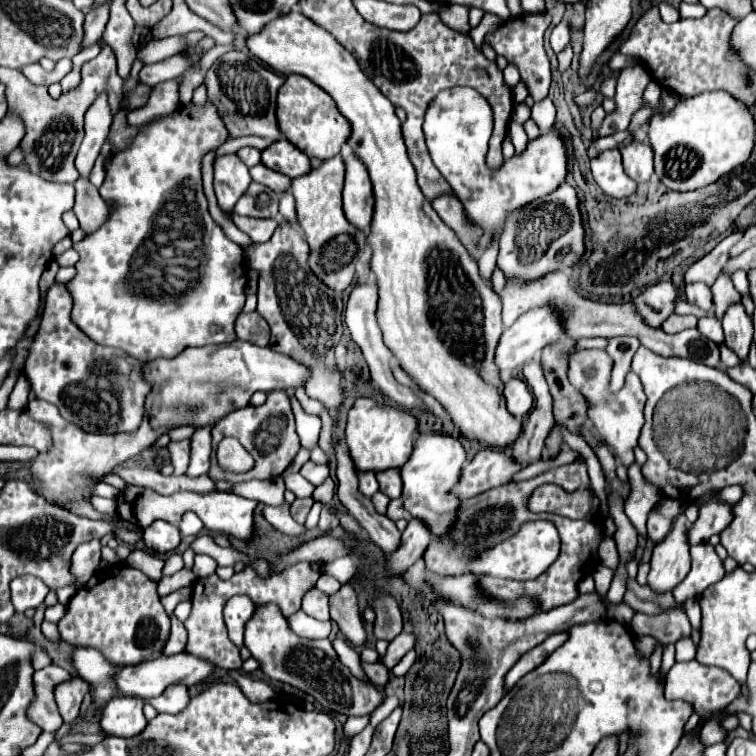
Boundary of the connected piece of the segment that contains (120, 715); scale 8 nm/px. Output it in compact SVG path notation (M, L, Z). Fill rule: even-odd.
M120 695L112 699L102 717L102 729L108 731L110 735L120 735L120 737L134 737L146 727L146 719L142 713L146 701L140 701L140 697L128 697Z

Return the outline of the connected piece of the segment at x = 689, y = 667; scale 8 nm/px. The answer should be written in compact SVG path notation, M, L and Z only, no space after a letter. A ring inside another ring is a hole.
M684 661L684 663L674 663L674 667L668 671L664 691L668 699L684 699L694 705L700 717L706 717L714 711L724 709L740 693L740 685L728 673L724 673L724 669L704 667L698 661Z

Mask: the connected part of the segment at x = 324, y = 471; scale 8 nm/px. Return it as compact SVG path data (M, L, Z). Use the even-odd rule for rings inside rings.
M308 461L308 463L302 465L300 473L302 473L310 483L320 485L320 483L324 483L324 479L328 477L328 465L314 465L312 461Z

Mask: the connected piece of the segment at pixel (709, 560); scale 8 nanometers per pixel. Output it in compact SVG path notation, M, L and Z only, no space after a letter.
M700 543L700 545L690 547L690 555L692 555L692 569L688 571L684 581L680 585L676 585L676 589L672 591L672 595L678 603L700 597L700 593L708 585L712 585L724 577L722 561L710 543Z

